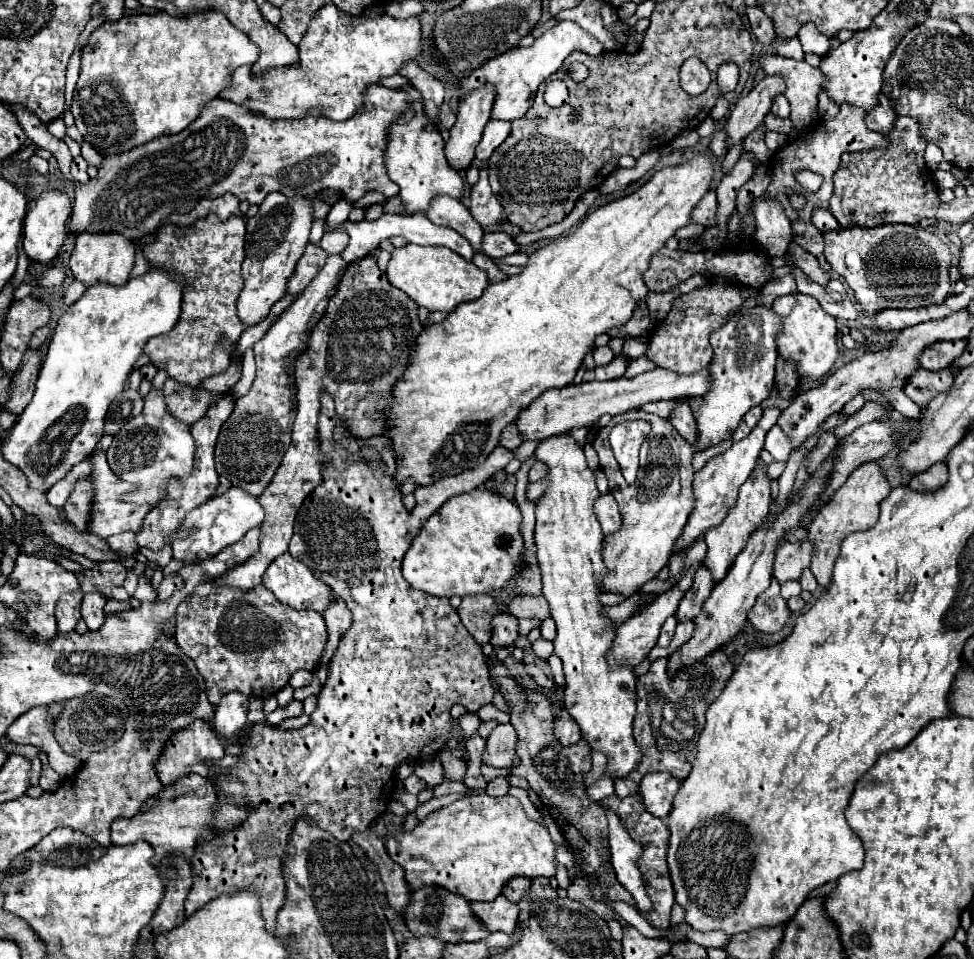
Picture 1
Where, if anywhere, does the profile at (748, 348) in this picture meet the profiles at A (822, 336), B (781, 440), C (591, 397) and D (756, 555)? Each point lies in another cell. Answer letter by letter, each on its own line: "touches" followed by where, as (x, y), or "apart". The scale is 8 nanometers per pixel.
A: touches (778, 330)
B: apart
C: touches (708, 388)
D: apart

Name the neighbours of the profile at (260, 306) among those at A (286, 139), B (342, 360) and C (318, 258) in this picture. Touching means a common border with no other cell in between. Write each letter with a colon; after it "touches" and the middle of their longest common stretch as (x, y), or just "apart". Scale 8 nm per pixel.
A: touches (284, 195)
B: apart
C: touches (295, 267)

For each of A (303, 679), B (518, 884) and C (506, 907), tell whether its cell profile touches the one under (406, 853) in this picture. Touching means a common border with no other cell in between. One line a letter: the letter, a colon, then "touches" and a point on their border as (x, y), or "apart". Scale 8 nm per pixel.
A: apart
B: touches (514, 876)
C: touches (486, 900)

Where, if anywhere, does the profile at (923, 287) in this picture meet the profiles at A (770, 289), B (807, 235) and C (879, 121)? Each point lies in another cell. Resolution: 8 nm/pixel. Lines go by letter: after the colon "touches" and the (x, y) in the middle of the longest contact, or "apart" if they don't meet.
A: apart
B: touches (823, 242)
C: apart

